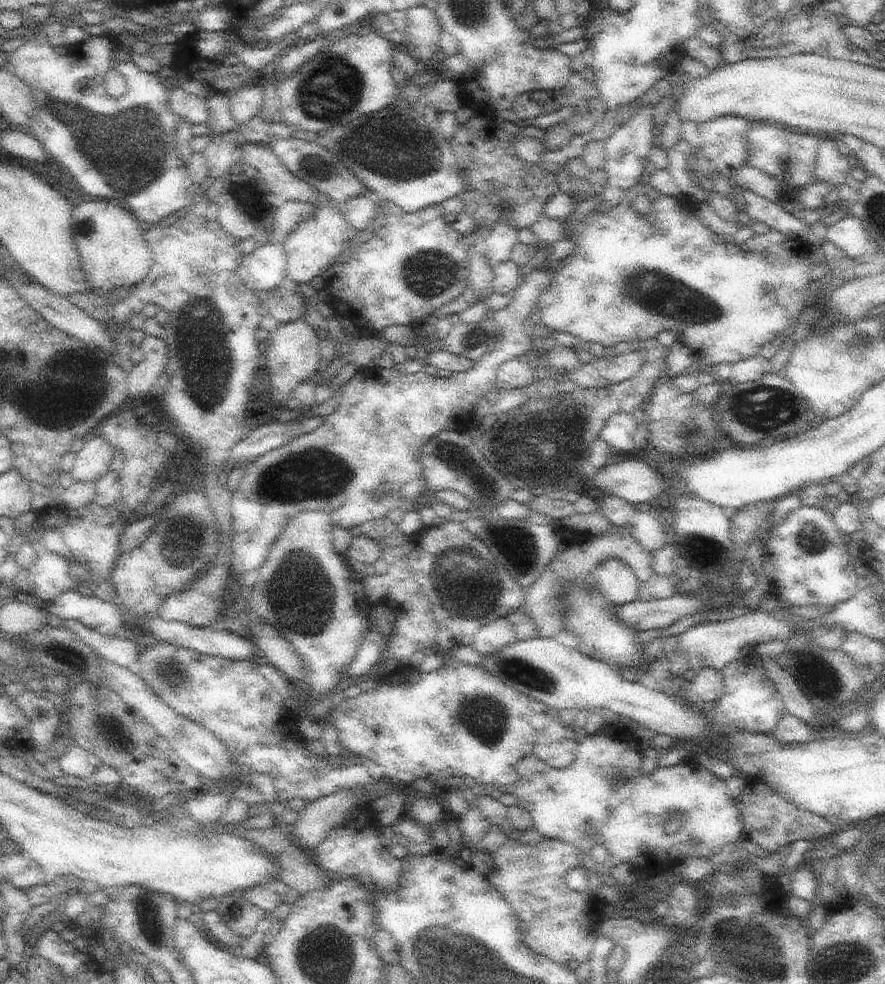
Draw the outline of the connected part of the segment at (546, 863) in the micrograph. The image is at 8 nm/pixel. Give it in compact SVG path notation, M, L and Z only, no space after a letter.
M540 837L537 843L523 844L514 839L506 842L491 855L491 869L485 874L514 907L521 924L523 941L554 962L567 965L570 960L589 962L597 939L597 926L606 916L608 902L600 892L600 874L586 869L589 880L583 892L568 887L566 874L581 866L583 850L578 845L558 839Z

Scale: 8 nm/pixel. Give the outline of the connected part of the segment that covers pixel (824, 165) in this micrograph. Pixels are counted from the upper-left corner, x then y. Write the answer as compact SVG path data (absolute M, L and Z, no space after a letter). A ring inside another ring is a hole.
M822 135L815 168L816 180L840 186L854 168L850 158L838 149L837 137Z

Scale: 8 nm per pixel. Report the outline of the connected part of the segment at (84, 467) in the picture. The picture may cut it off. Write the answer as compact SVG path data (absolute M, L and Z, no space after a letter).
M90 435L78 452L71 476L76 482L100 482L110 470L115 448L102 435Z

